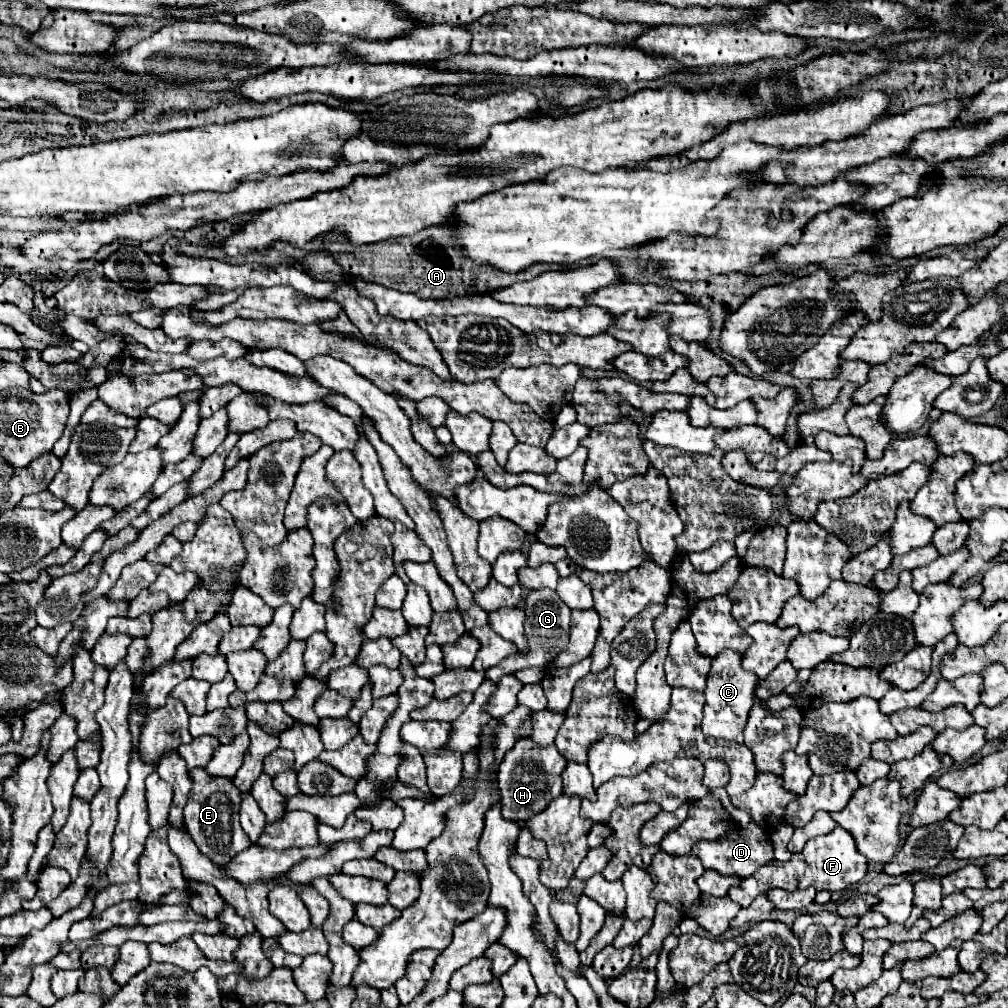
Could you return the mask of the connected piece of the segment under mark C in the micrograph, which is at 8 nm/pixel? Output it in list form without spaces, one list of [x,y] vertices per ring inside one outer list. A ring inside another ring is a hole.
[[[724,650],[716,658],[712,658],[712,668],[708,674],[708,686],[704,690],[706,704],[704,704],[702,732],[706,736],[742,742],[744,724],[748,722],[748,712],[754,704],[754,688],[758,684],[758,676],[752,672],[746,672],[740,666],[740,660],[742,658],[730,650]]]

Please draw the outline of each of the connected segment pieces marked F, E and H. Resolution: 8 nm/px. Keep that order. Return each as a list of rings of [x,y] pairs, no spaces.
[[[836,826],[826,836],[818,836],[814,840],[810,840],[806,844],[806,848],[802,850],[802,856],[804,856],[808,866],[806,866],[804,878],[800,880],[800,886],[798,886],[800,890],[806,890],[808,886],[812,886],[816,890],[838,892],[838,890],[844,890],[848,886],[854,886],[868,872],[868,862],[864,860],[864,856],[860,856],[860,852],[856,852],[852,836],[848,832],[844,832],[844,828],[840,828],[840,826]]]
[[[194,768],[190,776],[194,780],[194,786],[190,790],[190,800],[184,808],[184,824],[200,852],[204,852],[204,856],[208,856],[214,864],[224,866],[228,864],[228,860],[232,860],[232,856],[250,846],[250,840],[242,832],[238,820],[240,790],[234,786],[232,780],[208,776],[204,768]]]
[[[518,740],[516,746],[504,756],[500,768],[498,768],[498,788],[502,792],[502,816],[514,822],[524,822],[528,816],[534,816],[536,812],[542,812],[550,800],[562,794],[562,770],[568,760],[552,748],[540,748],[538,744],[532,744],[532,740]]]

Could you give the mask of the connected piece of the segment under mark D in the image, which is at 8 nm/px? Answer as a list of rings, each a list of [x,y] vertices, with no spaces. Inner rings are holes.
[[[750,822],[748,828],[732,828],[720,840],[714,840],[714,842],[702,840],[702,842],[694,844],[692,854],[702,860],[706,870],[714,870],[722,876],[738,876],[742,880],[742,878],[748,878],[752,872],[756,872],[756,868],[768,864],[768,860],[774,858],[774,848],[772,848],[770,834],[764,828]]]

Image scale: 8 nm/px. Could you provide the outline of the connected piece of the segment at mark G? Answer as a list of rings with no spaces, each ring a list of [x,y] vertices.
[[[542,588],[542,590],[532,590],[528,596],[526,596],[526,622],[524,622],[524,628],[526,628],[526,636],[528,636],[528,642],[530,642],[530,652],[528,654],[512,654],[508,658],[504,658],[500,664],[496,664],[494,668],[486,670],[486,680],[492,680],[492,682],[498,682],[500,676],[506,676],[506,674],[512,674],[516,670],[522,670],[522,668],[534,668],[534,666],[548,666],[552,662],[552,658],[562,652],[566,646],[568,646],[568,632],[570,632],[570,610],[564,602],[560,602],[558,594],[548,590],[548,588]]]

